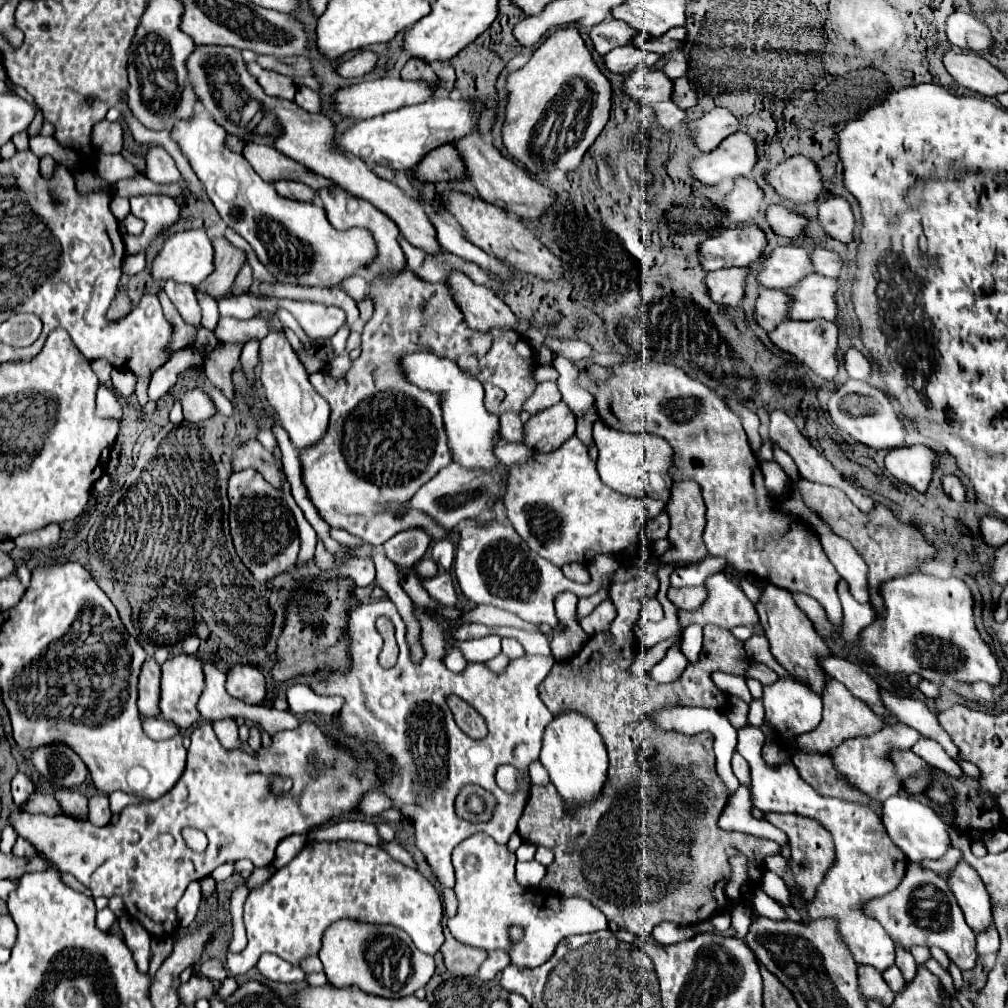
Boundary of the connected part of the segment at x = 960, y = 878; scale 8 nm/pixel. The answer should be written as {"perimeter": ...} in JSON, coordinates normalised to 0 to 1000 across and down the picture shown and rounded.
{"perimeter":[[[952,853],[950,859],[942,863],[940,879],[966,925],[972,925],[984,917],[984,897],[978,879],[958,853]]]}

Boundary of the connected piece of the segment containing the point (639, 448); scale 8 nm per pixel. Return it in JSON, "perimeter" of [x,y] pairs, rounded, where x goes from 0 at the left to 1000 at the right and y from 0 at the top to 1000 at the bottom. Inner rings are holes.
{"perimeter":[[[593,417],[588,423],[588,436],[593,444],[593,470],[607,486],[629,492],[629,494],[649,494],[661,500],[665,498],[665,474],[661,470],[667,454],[667,444],[661,437],[645,431],[617,431]]]}

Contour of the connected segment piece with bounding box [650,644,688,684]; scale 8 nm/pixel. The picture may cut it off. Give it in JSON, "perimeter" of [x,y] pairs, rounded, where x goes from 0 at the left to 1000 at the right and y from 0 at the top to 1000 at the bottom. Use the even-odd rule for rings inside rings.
{"perimeter":[[[675,639],[667,641],[667,643],[663,645],[661,653],[647,663],[645,671],[647,671],[647,675],[651,675],[653,679],[663,679],[663,677],[673,675],[673,671],[677,669],[677,665],[683,661],[683,657],[679,657],[681,653],[679,653],[677,649],[673,649],[673,641],[675,641]]]}

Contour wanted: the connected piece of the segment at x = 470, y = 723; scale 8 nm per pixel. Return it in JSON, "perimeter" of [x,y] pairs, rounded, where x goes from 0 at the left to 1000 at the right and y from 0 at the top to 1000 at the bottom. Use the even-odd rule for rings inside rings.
{"perimeter":[[[444,692],[444,700],[450,708],[452,718],[466,730],[466,732],[478,732],[482,728],[482,718],[474,706],[470,706],[462,696],[456,692]]]}

